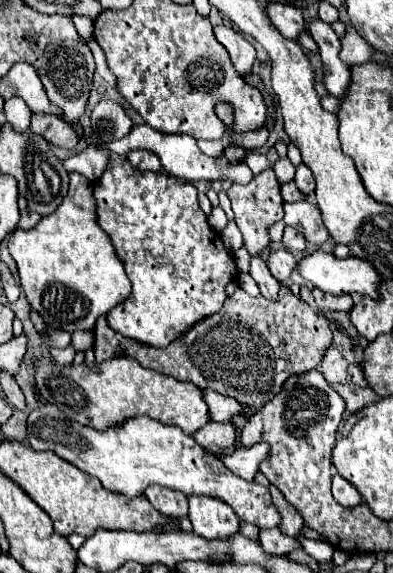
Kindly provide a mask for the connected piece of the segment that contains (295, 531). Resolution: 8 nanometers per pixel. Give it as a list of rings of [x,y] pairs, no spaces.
[[[270,486],[270,492],[272,492],[272,498],[274,498],[274,504],[282,516],[282,526],[280,530],[286,534],[286,536],[292,536],[292,538],[298,538],[302,536],[302,528],[306,526],[306,522],[302,520],[302,516],[296,512],[296,508],[292,504],[288,504],[288,500],[280,494],[280,490],[276,486]]]

